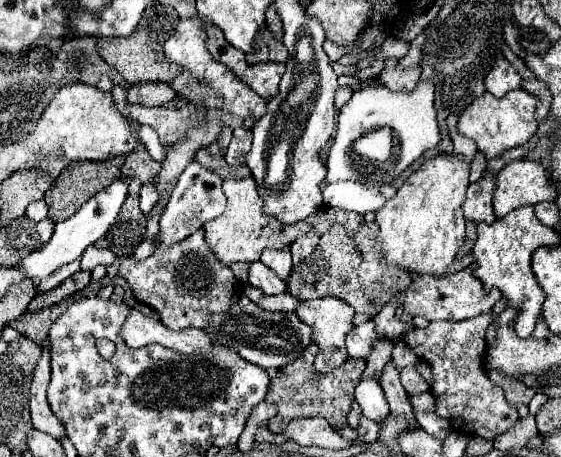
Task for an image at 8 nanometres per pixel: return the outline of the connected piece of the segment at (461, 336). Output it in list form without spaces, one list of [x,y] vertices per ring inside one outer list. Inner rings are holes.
[[[484,313],[464,321],[434,321],[426,329],[412,327],[400,337],[400,343],[410,347],[420,359],[430,365],[430,391],[436,401],[436,415],[448,419],[454,429],[466,427],[468,435],[494,439],[508,431],[518,421],[516,407],[504,397],[502,387],[492,383],[484,371],[484,331],[492,321],[492,313]]]

